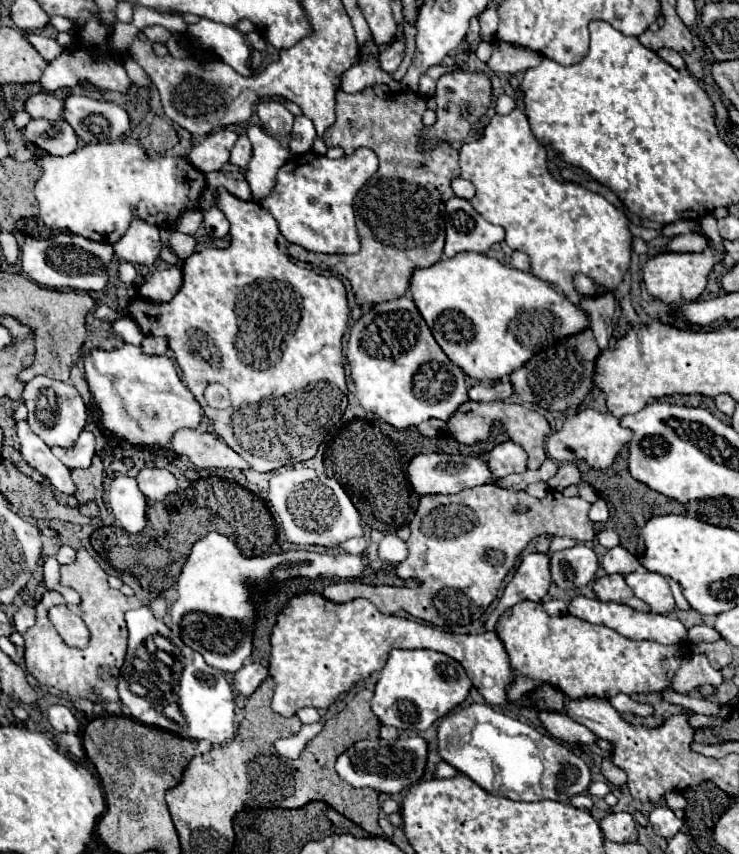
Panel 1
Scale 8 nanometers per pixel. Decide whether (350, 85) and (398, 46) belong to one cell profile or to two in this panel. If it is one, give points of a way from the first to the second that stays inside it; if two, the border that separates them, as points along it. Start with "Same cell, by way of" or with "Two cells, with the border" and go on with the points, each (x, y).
Two cells, with the border (376, 53), (378, 55), (377, 62), (378, 65), (381, 67), (381, 70), (384, 70), (385, 72), (388, 72), (391, 75)

